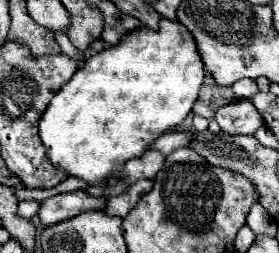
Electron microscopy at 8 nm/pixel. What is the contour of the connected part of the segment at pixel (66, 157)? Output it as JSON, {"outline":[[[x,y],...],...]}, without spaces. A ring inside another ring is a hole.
{"outline":[[[161,19],[159,31],[149,27],[127,33],[119,45],[85,61],[71,81],[51,99],[39,123],[39,135],[53,165],[87,183],[117,177],[127,159],[143,151],[191,113],[205,69],[195,39],[179,23]]]}

